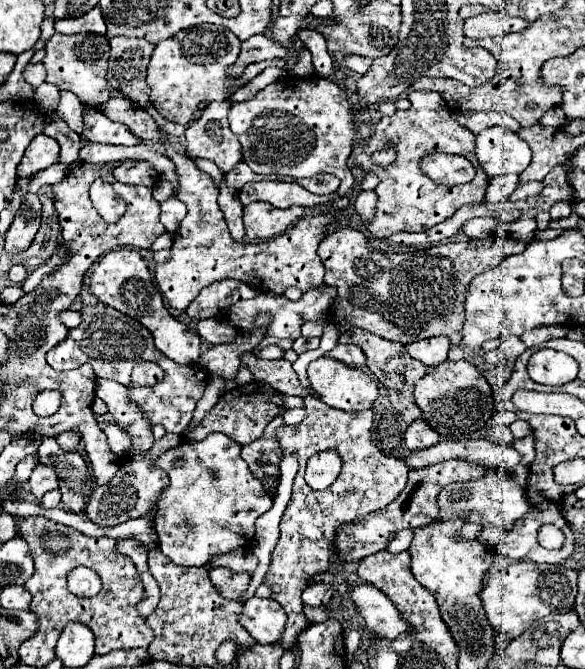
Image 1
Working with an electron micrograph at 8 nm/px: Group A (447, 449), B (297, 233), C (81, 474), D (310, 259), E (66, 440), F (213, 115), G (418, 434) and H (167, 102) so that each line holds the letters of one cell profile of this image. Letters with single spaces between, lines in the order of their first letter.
A
B D
C
E
F
G
H

